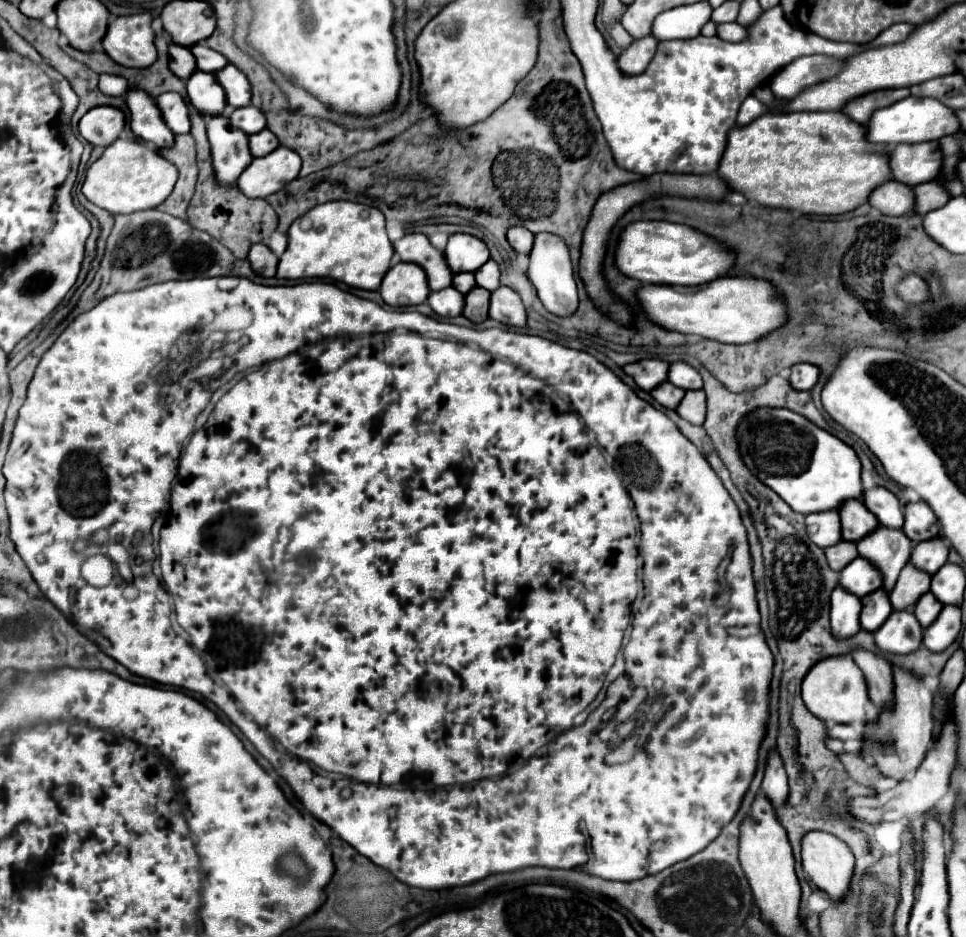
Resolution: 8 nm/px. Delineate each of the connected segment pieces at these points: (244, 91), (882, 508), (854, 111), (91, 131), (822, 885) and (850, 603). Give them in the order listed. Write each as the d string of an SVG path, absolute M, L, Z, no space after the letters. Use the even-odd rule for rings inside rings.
M225 65L221 71L215 73L219 85L225 89L227 105L231 107L245 107L251 101L251 85L243 71L239 71L235 65Z
M885 487L865 489L863 503L879 519L881 525L891 527L891 529L903 527L903 507L889 489L885 489Z
M883 89L883 91L871 91L867 95L861 95L859 99L851 99L841 109L843 115L847 115L851 121L865 125L867 119L873 115L873 111L887 107L891 103L897 103L899 99L909 97L909 89Z
M93 107L79 121L79 133L91 143L107 147L111 145L125 127L125 115L117 107Z
M811 831L801 839L801 857L803 857L803 871L819 889L823 889L829 895L829 899L839 901L847 893L855 859L851 849L841 839L825 831Z
M835 587L831 593L831 631L837 639L845 639L855 635L859 625L861 613L861 599L857 595L849 595L843 587Z

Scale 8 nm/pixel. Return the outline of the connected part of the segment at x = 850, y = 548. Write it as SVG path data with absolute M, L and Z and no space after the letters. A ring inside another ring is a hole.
M841 541L839 545L831 545L825 549L825 555L827 555L827 561L829 561L829 567L833 571L841 571L845 565L849 565L859 553L857 553L857 543L847 543L847 541Z

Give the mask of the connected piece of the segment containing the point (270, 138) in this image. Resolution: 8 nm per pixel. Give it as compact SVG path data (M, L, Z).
M263 129L263 131L255 133L255 135L249 135L249 149L251 149L253 157L269 155L277 147L279 147L279 141L269 129Z

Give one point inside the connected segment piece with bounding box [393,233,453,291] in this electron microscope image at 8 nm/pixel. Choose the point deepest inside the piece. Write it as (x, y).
(415, 248)

